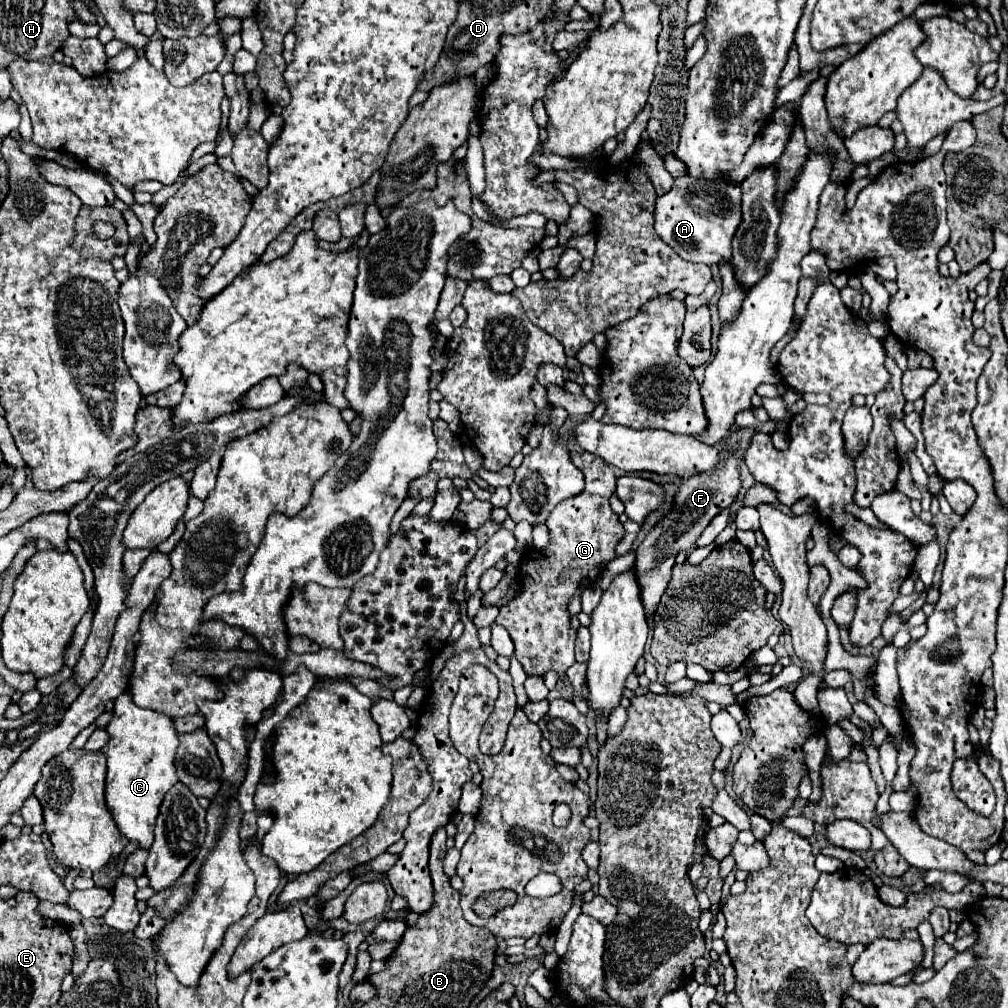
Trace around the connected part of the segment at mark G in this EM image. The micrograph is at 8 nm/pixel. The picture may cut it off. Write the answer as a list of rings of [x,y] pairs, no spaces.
[[[568,445],[570,451],[570,461],[582,471],[586,487],[580,495],[572,497],[570,501],[562,501],[562,505],[558,505],[546,525],[550,529],[550,545],[546,549],[528,549],[522,559],[520,559],[520,569],[518,569],[518,581],[524,587],[524,591],[514,597],[508,605],[504,605],[500,609],[500,615],[496,619],[496,623],[500,623],[512,637],[514,647],[516,647],[516,659],[522,663],[524,671],[528,675],[544,675],[546,671],[556,671],[560,677],[566,675],[566,669],[570,665],[574,665],[574,641],[576,641],[576,631],[570,625],[570,613],[566,609],[568,601],[572,595],[582,593],[586,587],[590,587],[598,575],[602,573],[602,569],[606,567],[606,563],[610,563],[614,559],[614,547],[616,543],[622,539],[624,527],[618,519],[618,515],[614,515],[610,511],[610,495],[616,489],[616,475],[614,471],[600,459],[600,457],[590,457],[590,453],[582,453],[582,449]]]

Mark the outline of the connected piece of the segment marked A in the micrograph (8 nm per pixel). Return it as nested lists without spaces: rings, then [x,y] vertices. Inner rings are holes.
[[[678,177],[674,187],[656,199],[656,233],[682,259],[704,265],[720,265],[732,257],[732,237],[742,221],[742,189],[720,181]]]

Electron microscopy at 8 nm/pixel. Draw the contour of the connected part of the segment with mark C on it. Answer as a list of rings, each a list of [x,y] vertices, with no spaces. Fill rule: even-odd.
[[[122,693],[114,703],[114,717],[106,727],[110,741],[102,747],[102,753],[108,759],[106,807],[128,841],[136,841],[140,849],[150,849],[160,803],[174,781],[178,781],[174,769],[178,733],[172,717],[162,717],[162,713],[150,713],[150,709],[136,707],[128,693]]]

